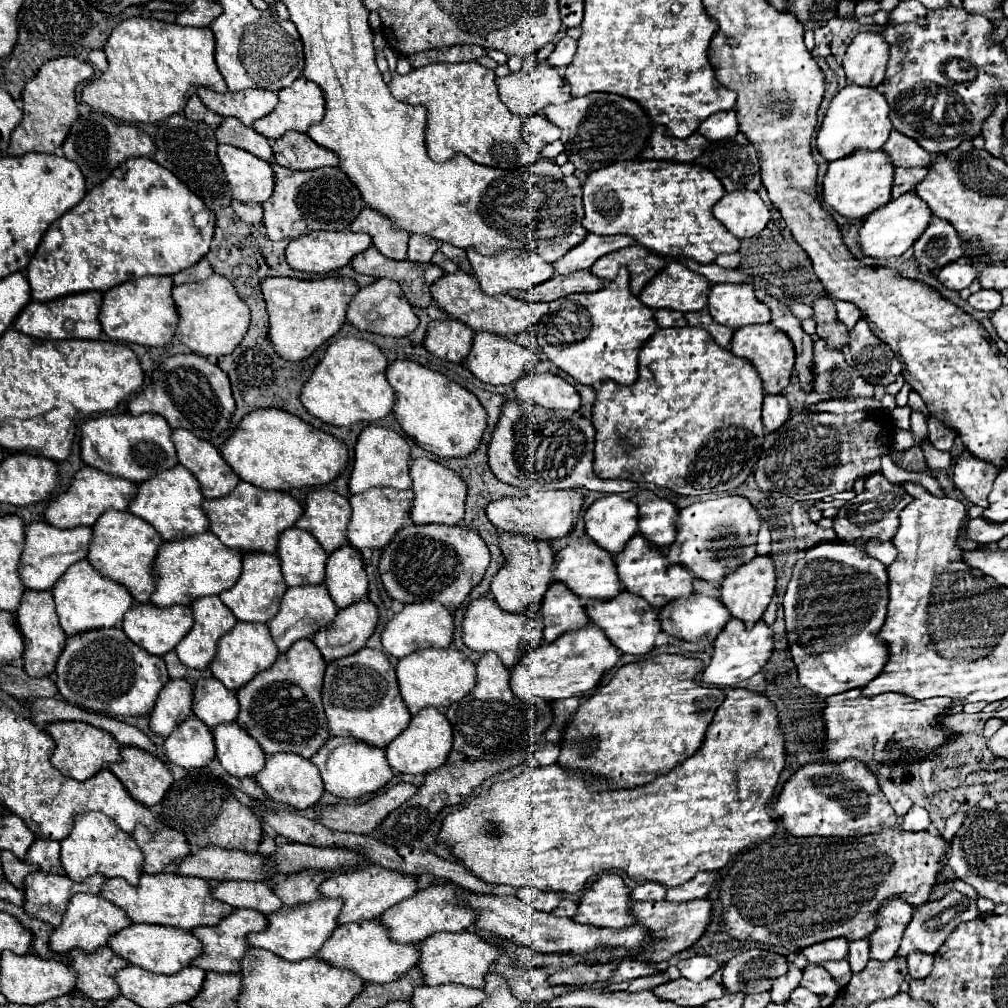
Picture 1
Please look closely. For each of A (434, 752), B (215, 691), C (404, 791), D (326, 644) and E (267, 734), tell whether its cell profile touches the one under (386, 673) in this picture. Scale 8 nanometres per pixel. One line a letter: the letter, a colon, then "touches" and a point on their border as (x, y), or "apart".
A: touches (400, 733)
B: apart
C: apart
D: touches (346, 655)
E: touches (322, 701)

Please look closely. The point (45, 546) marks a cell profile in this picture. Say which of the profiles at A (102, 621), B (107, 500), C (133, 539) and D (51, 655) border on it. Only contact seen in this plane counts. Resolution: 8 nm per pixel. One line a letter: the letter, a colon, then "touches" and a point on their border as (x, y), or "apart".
A: touches (64, 571)
B: touches (65, 528)
C: touches (89, 542)
D: touches (38, 590)

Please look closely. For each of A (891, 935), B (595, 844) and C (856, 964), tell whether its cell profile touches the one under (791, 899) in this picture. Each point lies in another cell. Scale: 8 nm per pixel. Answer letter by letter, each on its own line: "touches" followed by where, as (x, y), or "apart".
A: touches (884, 902)
B: touches (747, 846)
C: touches (857, 939)

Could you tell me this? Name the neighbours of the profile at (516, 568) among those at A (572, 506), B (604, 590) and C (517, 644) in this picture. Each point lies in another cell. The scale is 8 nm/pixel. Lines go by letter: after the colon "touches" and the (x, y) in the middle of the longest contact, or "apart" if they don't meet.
A: touches (525, 534)
B: touches (551, 570)
C: touches (513, 612)

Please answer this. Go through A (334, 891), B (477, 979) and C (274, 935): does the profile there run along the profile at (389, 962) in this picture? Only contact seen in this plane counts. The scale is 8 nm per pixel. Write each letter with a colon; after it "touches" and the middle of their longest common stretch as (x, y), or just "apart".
A: touches (358, 921)
B: touches (419, 954)
C: touches (325, 940)

